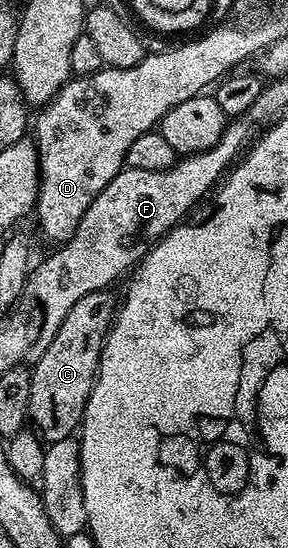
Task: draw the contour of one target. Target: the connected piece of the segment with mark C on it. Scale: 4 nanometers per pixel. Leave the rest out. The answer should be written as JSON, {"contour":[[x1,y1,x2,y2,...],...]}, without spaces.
{"contour":[[104,290,83,296,64,317,55,339,51,340,47,351,30,371,28,419,46,443,70,438,80,427,82,412,90,398,101,362,102,348,119,305,118,299,113,299,109,293]]}

